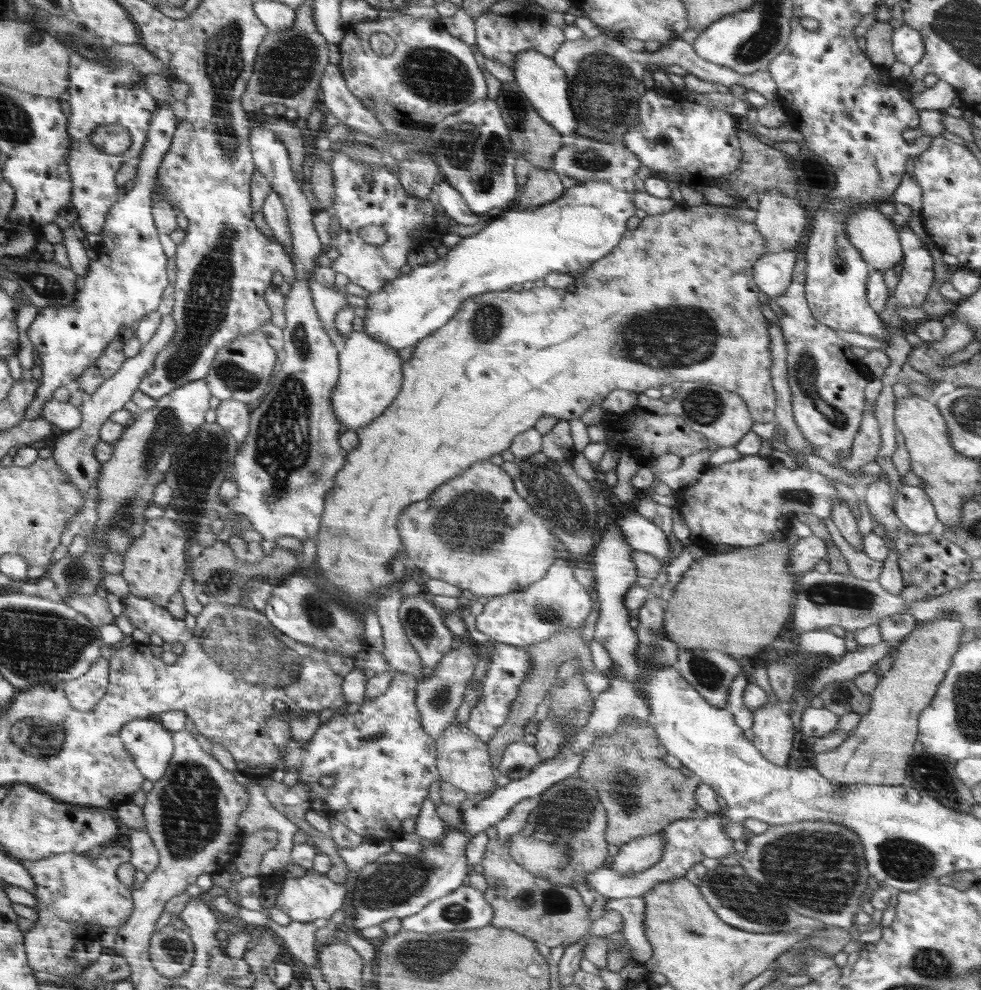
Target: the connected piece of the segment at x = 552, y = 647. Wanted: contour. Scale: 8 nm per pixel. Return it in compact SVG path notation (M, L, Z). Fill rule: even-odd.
M561 630L561 632L555 634L555 636L552 636L549 640L527 647L528 652L531 654L531 670L527 672L527 676L525 676L525 680L523 684L521 684L519 696L517 696L517 700L513 702L508 721L487 743L487 747L491 753L491 767L493 770L498 770L503 752L507 749L507 746L514 741L523 740L525 736L525 726L529 720L535 716L538 704L542 702L551 684L555 682L558 668L560 668L564 662L574 659L579 660L582 668L590 675L595 674L595 666L591 659L591 652L589 646L584 643L581 631L582 630Z

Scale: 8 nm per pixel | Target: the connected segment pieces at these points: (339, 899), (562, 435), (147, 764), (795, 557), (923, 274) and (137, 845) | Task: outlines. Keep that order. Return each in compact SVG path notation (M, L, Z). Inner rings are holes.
M312 868L306 871L304 884L300 884L300 898L279 896L275 906L293 921L312 923L318 918L329 920L348 900L347 890L343 884L328 879L327 874Z
M559 420L550 432L543 434L541 452L556 461L570 462L576 454L568 421Z
M155 718L127 722L122 730L124 746L145 779L155 783L167 770L172 758L170 730Z
M816 534L798 539L798 542L791 548L789 556L791 573L799 576L814 569L816 564L825 560L827 552L825 540Z
M908 224L901 227L899 240L903 248L903 269L901 277L896 288L889 291L889 297L887 298L884 310L881 310L878 314L885 326L894 326L894 328L904 328L907 323L906 320L903 320L896 314L896 306L920 307L921 304L924 304L929 293L929 288L932 286L934 280L932 256L925 241L921 240L918 235L908 227Z
M129 829L124 842L130 848L132 866L136 872L145 876L150 875L159 864L159 854L153 846L150 836L145 830Z

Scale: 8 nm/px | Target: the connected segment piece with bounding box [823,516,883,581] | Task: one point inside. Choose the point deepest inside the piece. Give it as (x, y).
(861, 566)

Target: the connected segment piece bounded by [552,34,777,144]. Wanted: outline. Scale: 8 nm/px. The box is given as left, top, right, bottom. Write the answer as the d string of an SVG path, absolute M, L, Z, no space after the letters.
M598 35L595 38L581 38L575 41L563 42L556 54L552 56L555 62L558 63L566 71L568 80L570 80L570 101L572 110L574 110L574 115L576 122L579 123L578 129L575 130L576 134L582 134L584 137L594 139L598 142L605 144L620 144L624 134L629 132L629 128L637 121L637 116L639 116L640 100L641 96L644 94L644 86L640 86L642 82L642 72L644 72L644 66L649 64L668 66L671 64L678 64L687 70L688 73L694 74L702 80L707 80L708 82L715 82L716 84L723 84L724 86L734 86L734 84L739 84L744 86L747 90L754 90L754 92L759 92L764 96L770 103L775 101L777 98L777 84L772 78L770 71L767 69L759 70L753 72L752 74L740 74L732 68L727 66L720 66L716 63L708 62L703 58L700 58L693 49L693 46L686 43L681 38L668 41L663 43L663 47L656 52L648 51L632 51L620 44L620 40L610 39L606 35Z

